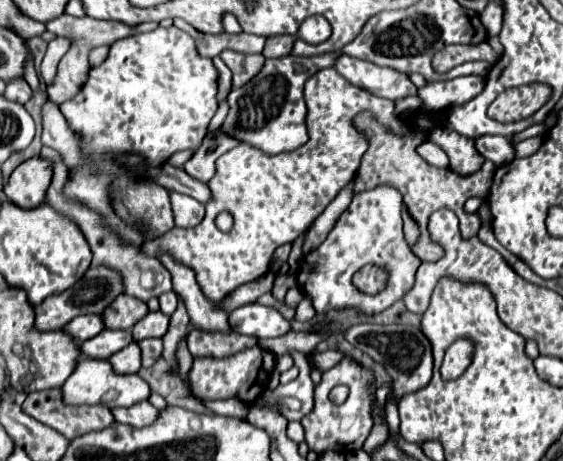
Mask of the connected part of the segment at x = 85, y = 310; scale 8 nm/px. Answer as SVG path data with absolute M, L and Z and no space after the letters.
M90 267L74 287L70 287L68 291L60 293L60 295L52 295L52 297L44 299L44 303L40 303L40 307L34 307L34 313L36 313L34 327L38 331L56 331L56 329L62 329L76 315L90 315L90 313L100 315L112 303L112 297L118 297L120 293L122 293L120 273L106 269L106 267Z

